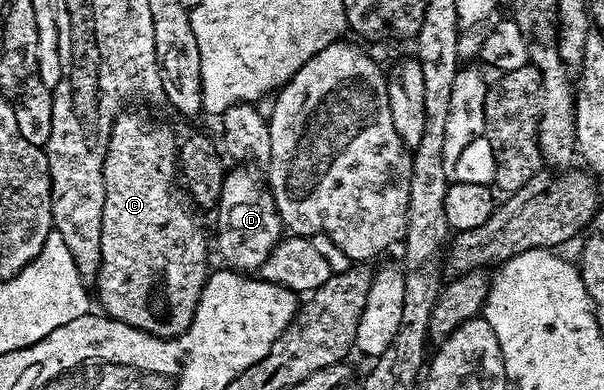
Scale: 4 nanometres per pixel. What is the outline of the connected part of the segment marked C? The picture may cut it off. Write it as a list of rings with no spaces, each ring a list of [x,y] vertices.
[[[126,110],[115,119],[103,164],[106,201],[103,232],[100,234],[102,264],[96,277],[97,303],[98,300],[102,303],[101,311],[113,320],[153,336],[162,336],[165,340],[171,340],[188,330],[208,275],[206,236],[194,217],[195,209],[187,193],[180,187],[178,145],[179,141],[176,136],[174,140],[174,132],[168,125],[142,112]]]

